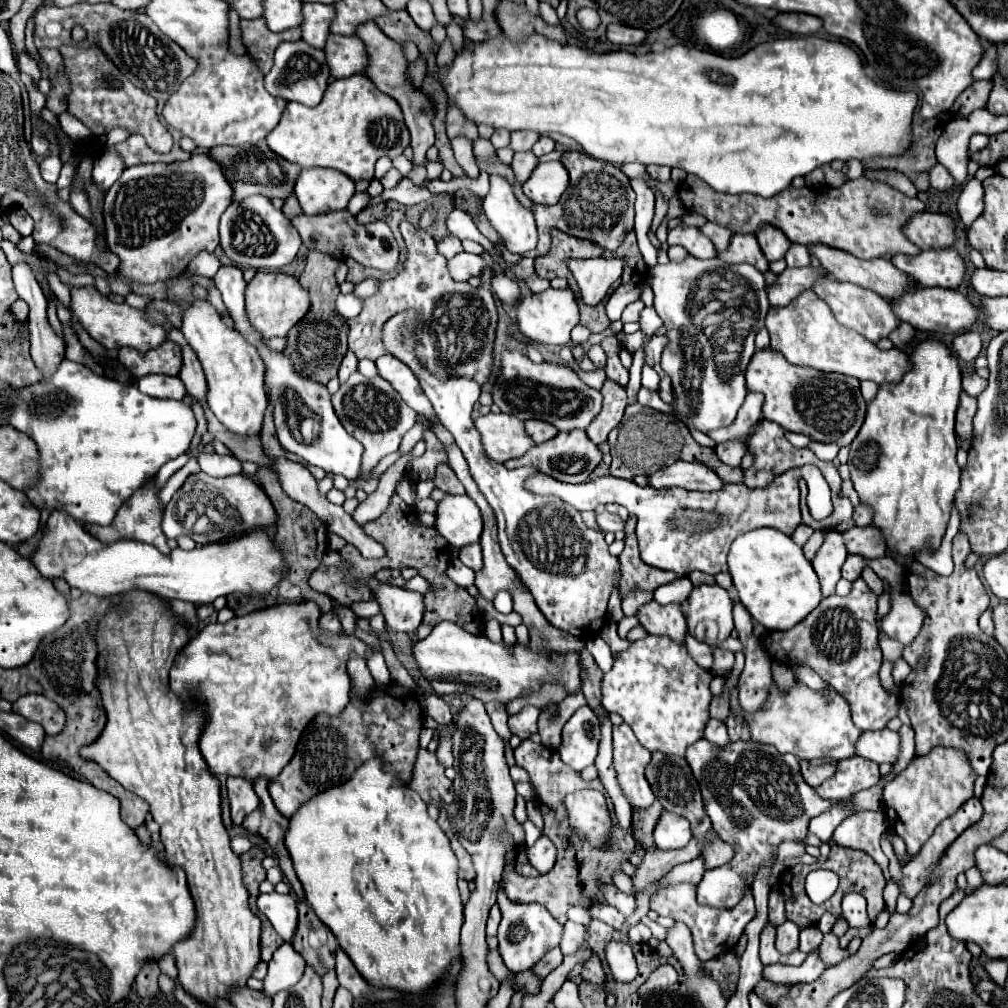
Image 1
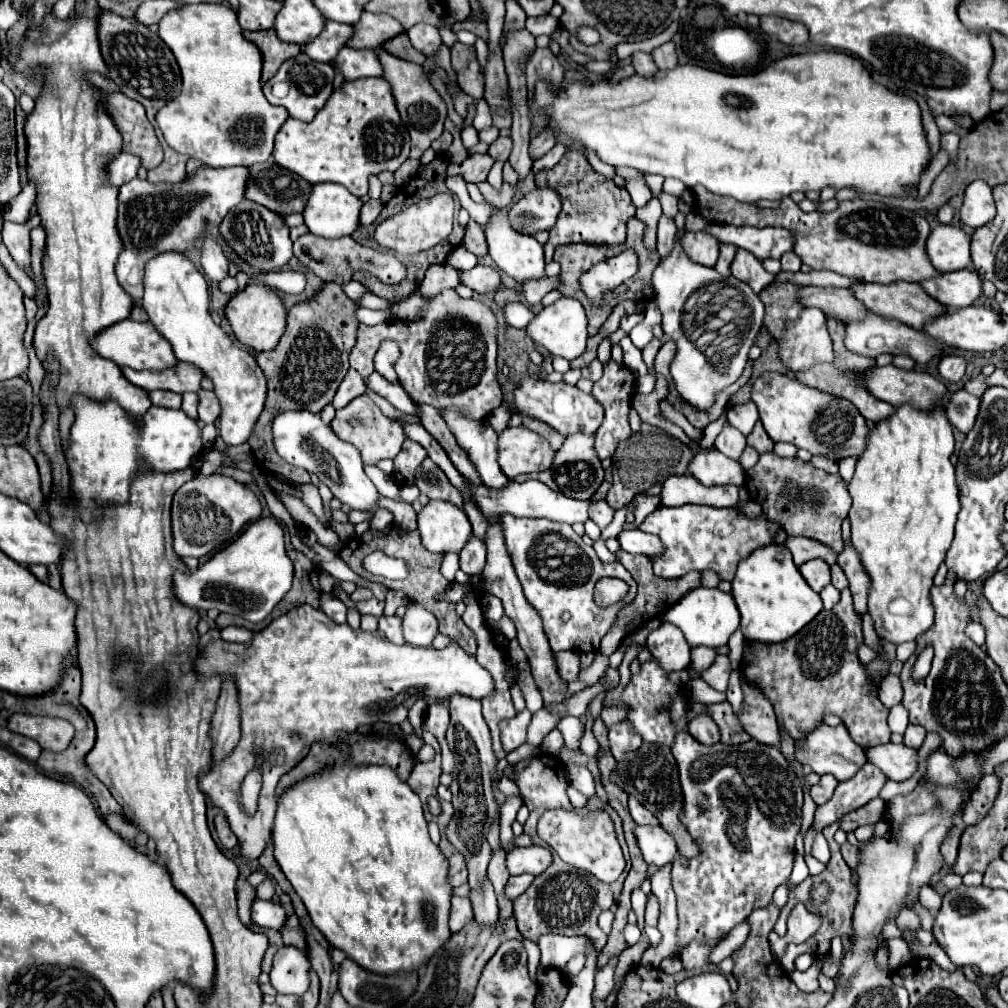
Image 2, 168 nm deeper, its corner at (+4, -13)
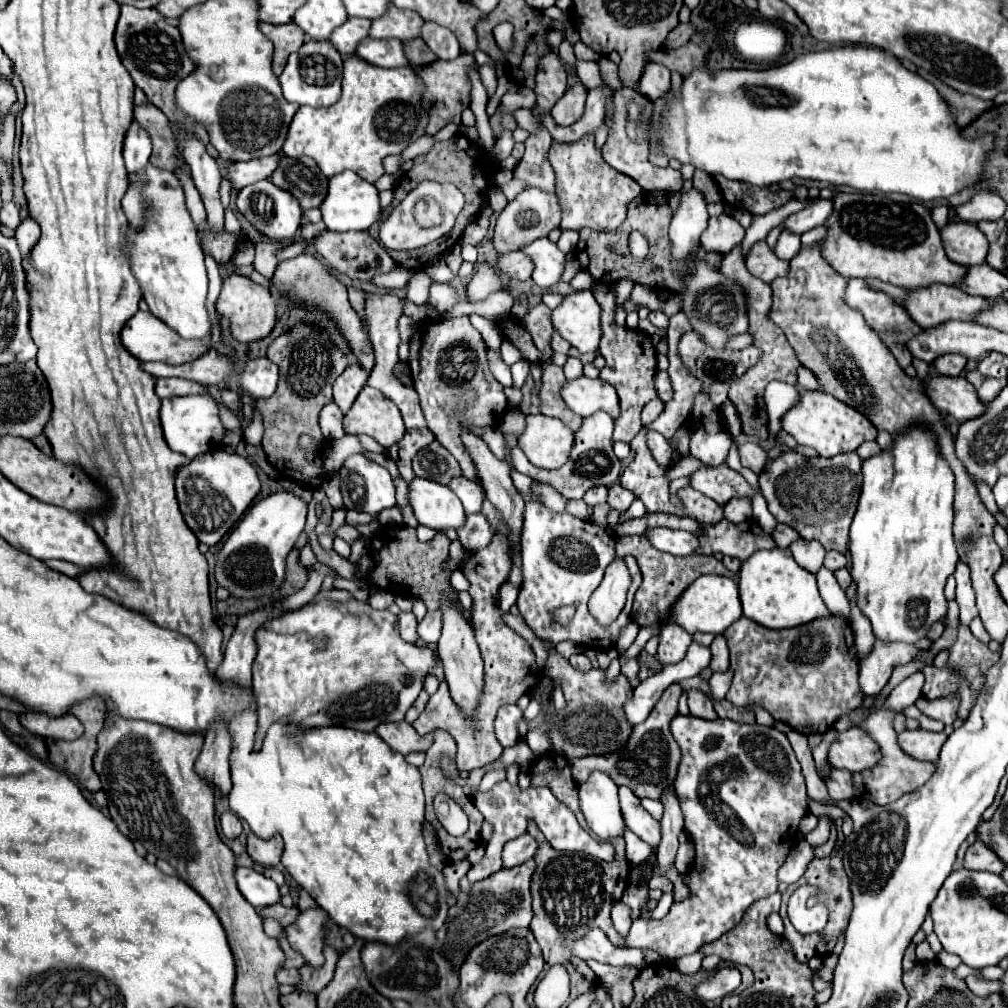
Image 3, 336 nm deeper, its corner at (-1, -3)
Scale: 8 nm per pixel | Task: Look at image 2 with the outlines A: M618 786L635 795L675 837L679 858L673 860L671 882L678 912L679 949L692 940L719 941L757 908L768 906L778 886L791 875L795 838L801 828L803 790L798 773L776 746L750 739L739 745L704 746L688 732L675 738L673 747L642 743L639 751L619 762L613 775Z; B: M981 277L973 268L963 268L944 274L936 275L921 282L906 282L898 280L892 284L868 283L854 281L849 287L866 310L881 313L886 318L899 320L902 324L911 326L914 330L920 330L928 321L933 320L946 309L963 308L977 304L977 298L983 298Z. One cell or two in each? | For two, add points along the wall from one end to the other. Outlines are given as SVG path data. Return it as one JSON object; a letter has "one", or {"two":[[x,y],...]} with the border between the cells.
{"A":{"two":[[670,749],[682,789],[680,818],[701,850],[694,857],[679,858]]},"B":{"two":[[918,282],[932,297],[946,308]]}}

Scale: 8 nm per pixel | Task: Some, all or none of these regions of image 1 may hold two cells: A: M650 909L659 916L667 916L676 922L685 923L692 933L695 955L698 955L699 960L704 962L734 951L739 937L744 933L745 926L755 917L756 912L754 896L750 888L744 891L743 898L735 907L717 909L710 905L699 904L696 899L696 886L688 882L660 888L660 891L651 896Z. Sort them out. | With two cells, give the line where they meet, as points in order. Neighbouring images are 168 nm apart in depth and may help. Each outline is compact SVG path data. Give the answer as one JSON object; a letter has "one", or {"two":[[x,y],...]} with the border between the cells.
{"A":"one"}

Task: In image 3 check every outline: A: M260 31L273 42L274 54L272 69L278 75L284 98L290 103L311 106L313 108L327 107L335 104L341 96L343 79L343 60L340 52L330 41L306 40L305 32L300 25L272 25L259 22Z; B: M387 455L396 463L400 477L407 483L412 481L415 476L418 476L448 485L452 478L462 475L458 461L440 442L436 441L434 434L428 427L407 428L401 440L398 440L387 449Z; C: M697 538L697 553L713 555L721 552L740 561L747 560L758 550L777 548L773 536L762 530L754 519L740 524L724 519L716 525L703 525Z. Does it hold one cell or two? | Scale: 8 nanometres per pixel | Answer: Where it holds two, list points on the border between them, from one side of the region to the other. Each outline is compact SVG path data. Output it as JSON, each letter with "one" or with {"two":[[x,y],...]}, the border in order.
{"A":{"two":[[306,40],[287,58],[279,77]]},"B":{"two":[[435,439],[423,447],[412,459],[412,471],[415,475]]},"C":"one"}

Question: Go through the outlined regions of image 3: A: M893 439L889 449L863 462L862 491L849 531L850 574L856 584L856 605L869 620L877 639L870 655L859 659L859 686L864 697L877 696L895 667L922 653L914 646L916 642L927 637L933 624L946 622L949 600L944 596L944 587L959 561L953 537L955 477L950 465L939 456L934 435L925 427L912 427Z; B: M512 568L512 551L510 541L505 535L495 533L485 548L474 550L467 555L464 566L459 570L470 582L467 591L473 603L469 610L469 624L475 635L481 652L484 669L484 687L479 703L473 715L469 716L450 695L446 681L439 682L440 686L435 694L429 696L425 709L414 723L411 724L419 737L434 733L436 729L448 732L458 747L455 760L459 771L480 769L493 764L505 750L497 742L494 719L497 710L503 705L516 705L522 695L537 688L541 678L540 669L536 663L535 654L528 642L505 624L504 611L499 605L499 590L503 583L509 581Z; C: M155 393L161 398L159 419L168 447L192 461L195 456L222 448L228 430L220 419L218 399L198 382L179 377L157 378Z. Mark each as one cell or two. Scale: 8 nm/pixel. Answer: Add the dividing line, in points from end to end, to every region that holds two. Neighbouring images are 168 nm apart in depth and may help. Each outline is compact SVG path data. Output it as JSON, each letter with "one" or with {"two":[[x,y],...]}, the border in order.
{"A":{"two":[[877,639],[887,642],[902,641],[913,645]]},"B":"one","C":{"two":[[207,392],[175,395],[161,399]]}}

